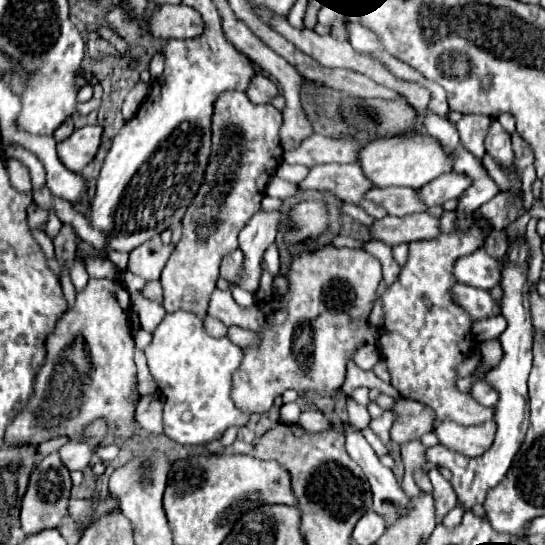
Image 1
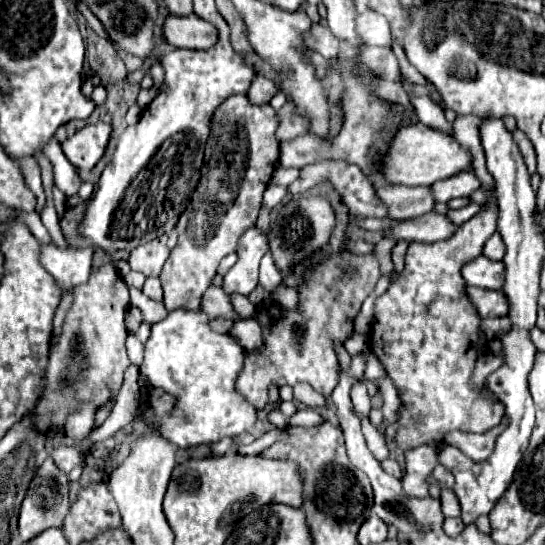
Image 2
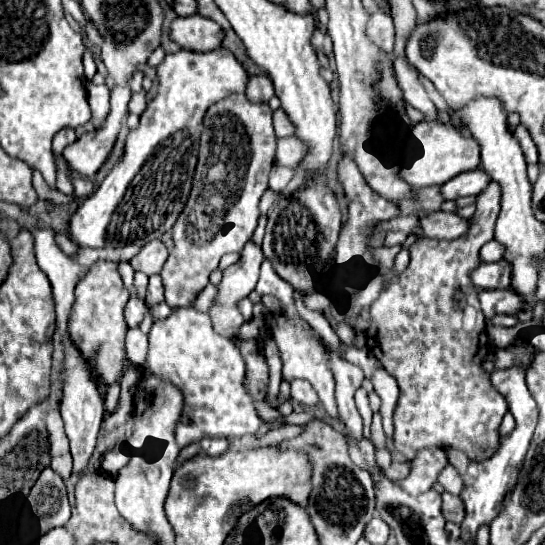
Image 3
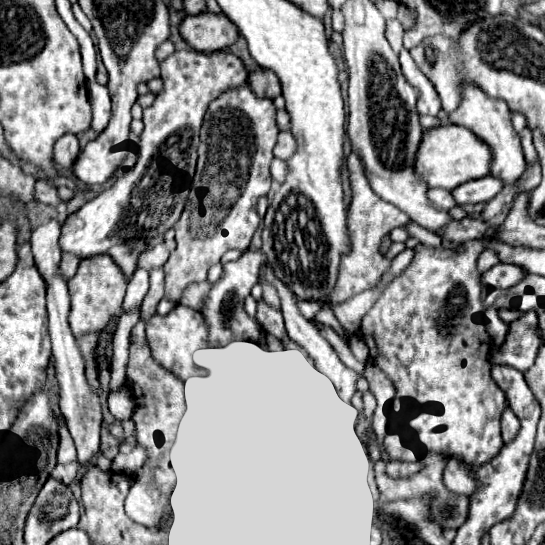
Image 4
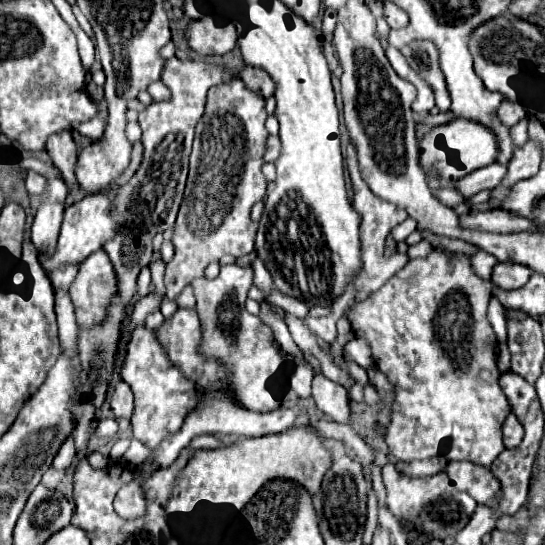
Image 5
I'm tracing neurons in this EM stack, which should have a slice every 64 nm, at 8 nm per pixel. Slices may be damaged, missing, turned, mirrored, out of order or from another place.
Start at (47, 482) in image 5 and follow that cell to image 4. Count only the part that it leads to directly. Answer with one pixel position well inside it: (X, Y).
(66, 475)

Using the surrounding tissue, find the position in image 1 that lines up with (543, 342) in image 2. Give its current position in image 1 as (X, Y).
(541, 342)

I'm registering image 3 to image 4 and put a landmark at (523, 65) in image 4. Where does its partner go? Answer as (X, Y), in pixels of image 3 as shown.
(521, 60)

